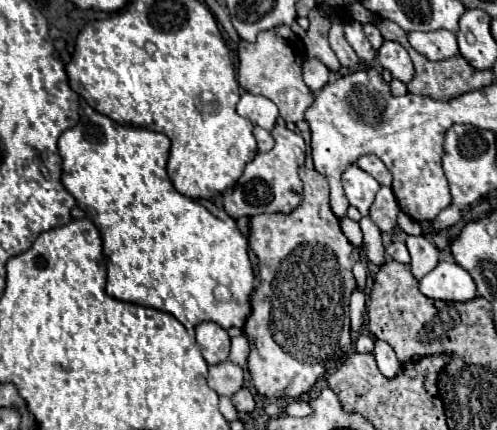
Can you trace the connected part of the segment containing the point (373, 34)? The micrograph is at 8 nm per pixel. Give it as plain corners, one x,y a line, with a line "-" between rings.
363,25
363,29
365,29
365,35
367,35
367,39
369,39
369,43
373,45
373,49
379,49
381,47
381,43
383,43
383,37
381,37
381,33
379,33
379,29
375,27
375,25

